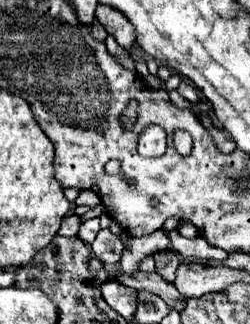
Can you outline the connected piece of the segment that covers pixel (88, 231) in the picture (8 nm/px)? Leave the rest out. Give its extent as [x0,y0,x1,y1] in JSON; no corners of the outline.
[78,217,100,245]

